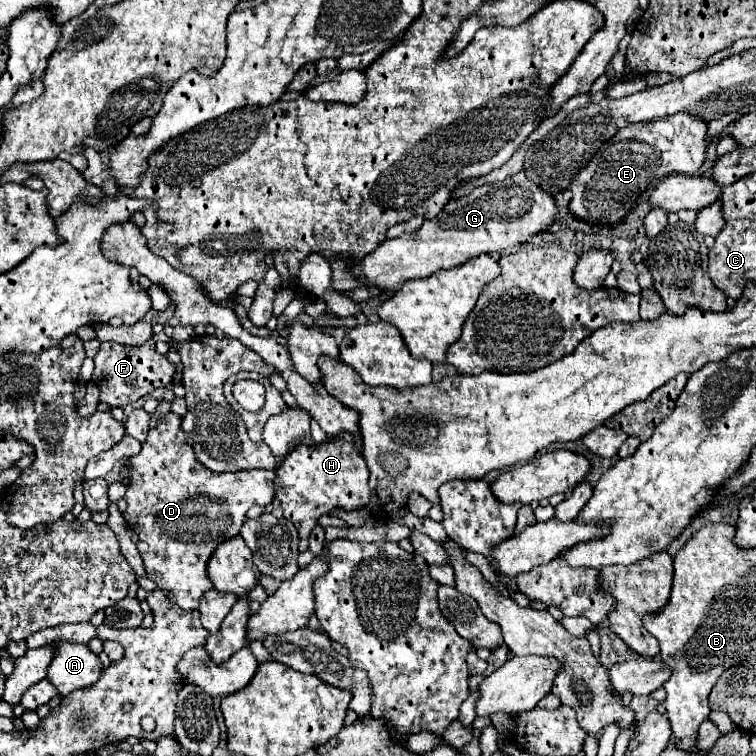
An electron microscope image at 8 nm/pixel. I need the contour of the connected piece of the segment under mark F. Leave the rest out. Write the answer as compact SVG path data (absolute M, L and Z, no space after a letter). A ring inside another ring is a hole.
M148 340L136 347L125 346L116 342L102 342L100 350L94 358L96 368L92 382L100 386L100 400L110 406L126 406L134 404L144 394L164 388L172 382L174 376L174 364L166 360L166 356L160 356L154 348L154 340Z

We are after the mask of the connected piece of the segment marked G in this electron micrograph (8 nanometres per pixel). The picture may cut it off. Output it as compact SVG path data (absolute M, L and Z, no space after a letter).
M518 172L502 182L480 186L466 198L452 198L438 216L426 220L414 234L386 238L364 258L348 256L340 260L346 260L346 270L360 284L396 290L406 280L428 278L442 268L460 266L472 258L478 258L480 254L522 246L552 226L556 216L558 208L554 198L530 182L524 172Z

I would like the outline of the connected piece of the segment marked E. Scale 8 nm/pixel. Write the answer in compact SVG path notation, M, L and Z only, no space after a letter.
M682 112L652 122L640 122L616 132L604 148L592 158L592 164L580 170L572 180L570 212L590 224L616 224L632 208L632 202L658 178L668 174L696 174L706 158L708 124L700 116Z

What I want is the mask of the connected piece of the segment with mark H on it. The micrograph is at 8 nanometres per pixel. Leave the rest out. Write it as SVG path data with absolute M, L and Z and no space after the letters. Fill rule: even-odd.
M342 432L336 438L326 438L322 444L300 444L290 452L284 464L276 470L274 492L282 504L284 518L292 520L300 534L300 550L306 550L308 536L316 526L318 518L328 514L334 506L344 506L348 510L358 510L368 504L368 468L360 452L356 452L354 436Z

